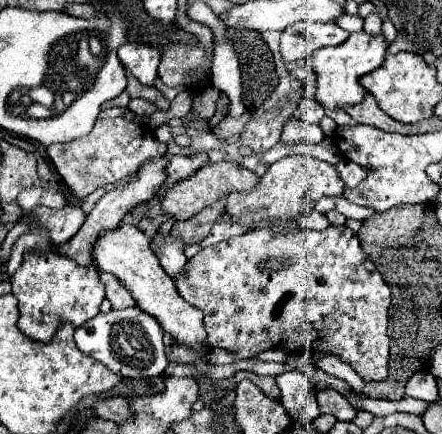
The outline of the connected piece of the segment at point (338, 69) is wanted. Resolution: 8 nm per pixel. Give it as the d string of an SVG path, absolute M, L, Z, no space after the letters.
M356 32L350 34L350 38L332 48L320 48L320 52L314 52L310 57L312 70L316 74L316 90L314 90L314 100L324 108L324 110L342 110L346 106L360 104L366 96L366 90L360 86L360 76L366 72L382 66L384 56L388 52L388 42L384 36L372 38L366 32Z

